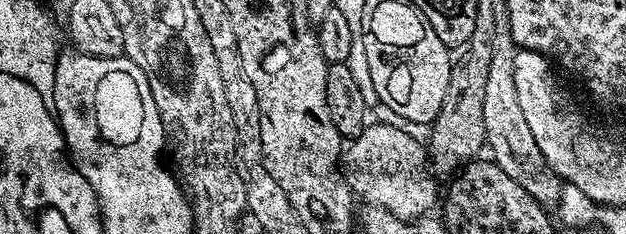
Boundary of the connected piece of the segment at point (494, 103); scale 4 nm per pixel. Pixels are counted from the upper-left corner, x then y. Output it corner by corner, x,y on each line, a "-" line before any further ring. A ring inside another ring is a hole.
500,18
494,35
493,58
490,59
489,79
486,81
484,102
484,128
487,131
486,147
489,152
491,148
492,154
490,153
490,155
496,164
499,164
501,170
505,170
505,173
509,174
513,181
523,186
539,204
544,206
558,205
563,199
565,184
564,181
560,180
559,175
545,162
545,158
537,146
537,138
533,138
533,130
529,130
529,122
525,122
525,114
521,111
521,102
517,99
517,86
513,82
513,62
515,61
516,51
517,49
509,30
509,22
506,18

